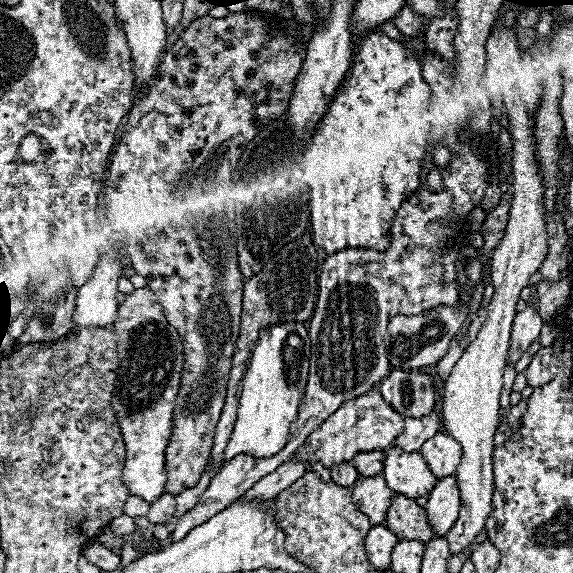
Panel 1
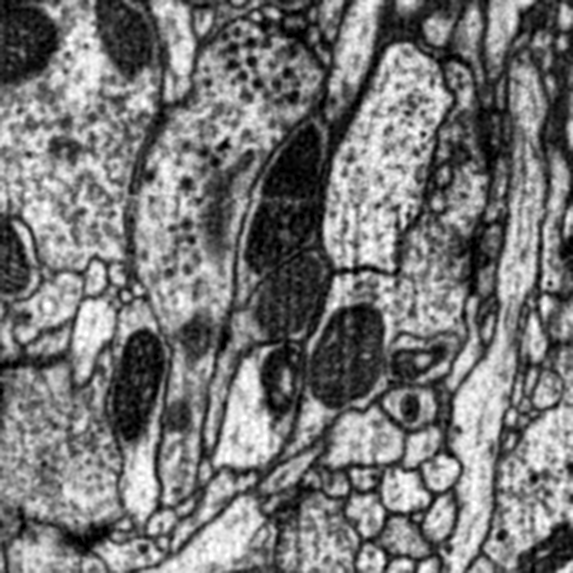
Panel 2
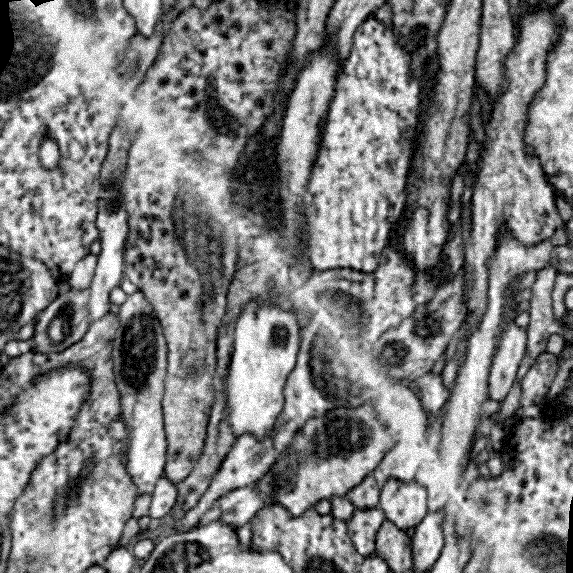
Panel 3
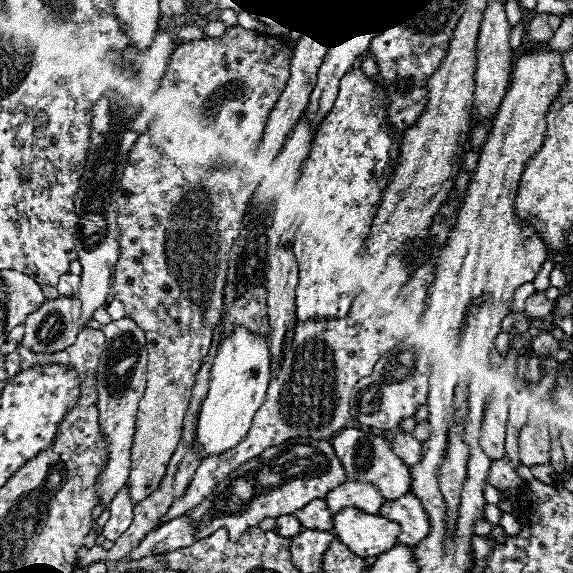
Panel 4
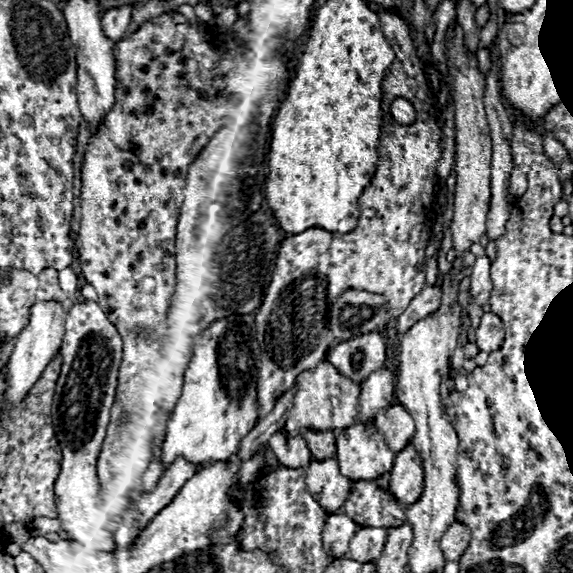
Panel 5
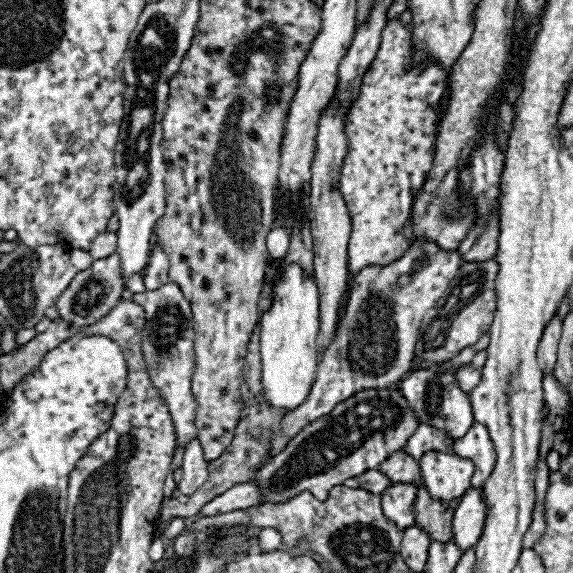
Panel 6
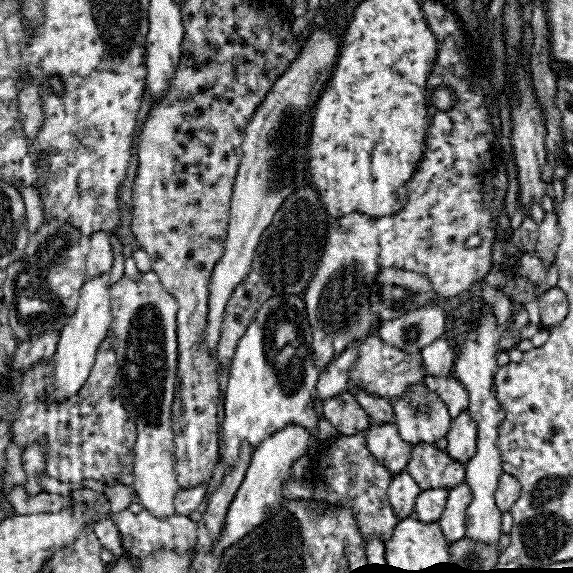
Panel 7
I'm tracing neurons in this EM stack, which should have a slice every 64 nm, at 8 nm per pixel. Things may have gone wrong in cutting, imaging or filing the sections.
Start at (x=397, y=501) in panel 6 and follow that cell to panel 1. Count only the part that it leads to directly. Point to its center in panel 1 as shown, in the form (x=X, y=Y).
(x=370, y=495)

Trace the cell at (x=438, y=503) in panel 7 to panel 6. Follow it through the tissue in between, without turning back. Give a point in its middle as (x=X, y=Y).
(x=443, y=557)

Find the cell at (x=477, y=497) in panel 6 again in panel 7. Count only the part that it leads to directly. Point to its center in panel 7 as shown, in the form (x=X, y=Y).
(x=462, y=438)

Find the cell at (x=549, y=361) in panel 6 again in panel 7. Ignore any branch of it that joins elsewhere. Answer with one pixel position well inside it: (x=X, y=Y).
(x=549, y=235)

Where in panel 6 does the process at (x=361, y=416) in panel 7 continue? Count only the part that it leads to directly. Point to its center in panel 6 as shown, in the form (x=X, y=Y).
(x=374, y=481)

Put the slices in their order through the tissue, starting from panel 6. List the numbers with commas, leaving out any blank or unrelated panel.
6, 4, 3, 1, 2, 5, 7

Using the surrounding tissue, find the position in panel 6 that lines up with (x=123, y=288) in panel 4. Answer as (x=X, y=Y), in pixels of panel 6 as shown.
(x=164, y=245)

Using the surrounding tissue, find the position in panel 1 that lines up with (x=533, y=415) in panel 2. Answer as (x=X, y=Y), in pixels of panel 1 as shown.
(x=527, y=389)

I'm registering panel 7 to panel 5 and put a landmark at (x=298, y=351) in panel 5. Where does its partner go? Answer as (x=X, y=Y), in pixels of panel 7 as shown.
(x=347, y=330)

